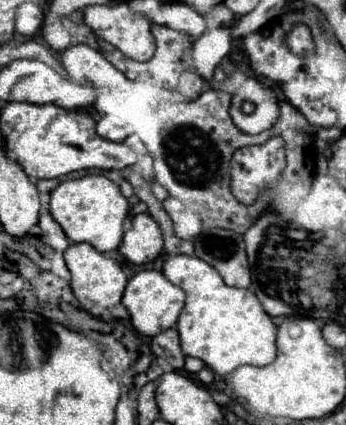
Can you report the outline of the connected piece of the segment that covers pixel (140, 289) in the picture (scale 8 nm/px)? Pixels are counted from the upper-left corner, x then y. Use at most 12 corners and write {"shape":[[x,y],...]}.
{"shape":[[139,271],[123,307],[137,333],[175,327],[185,293],[161,271]]}

